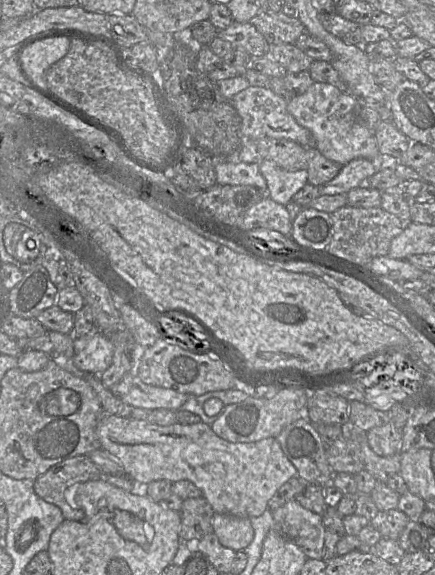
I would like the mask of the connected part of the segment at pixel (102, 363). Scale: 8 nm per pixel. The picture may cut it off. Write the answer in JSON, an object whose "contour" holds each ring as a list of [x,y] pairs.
{"contour":[[[96,326],[89,334],[74,340],[73,362],[83,371],[102,374],[110,367],[113,356],[113,342],[98,331]]]}

